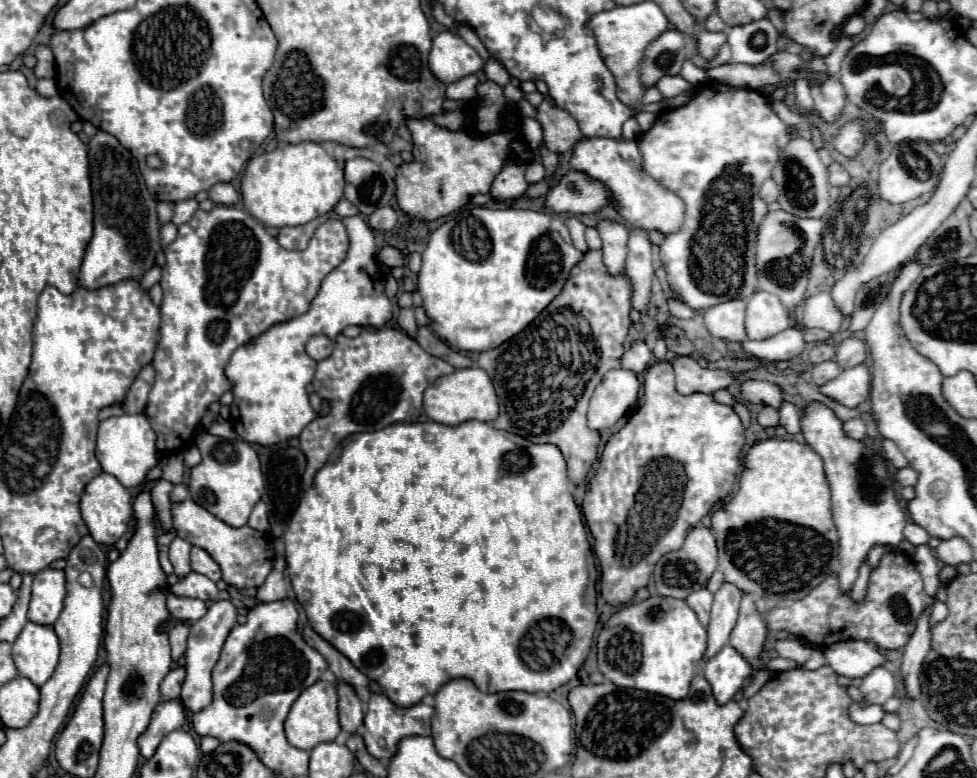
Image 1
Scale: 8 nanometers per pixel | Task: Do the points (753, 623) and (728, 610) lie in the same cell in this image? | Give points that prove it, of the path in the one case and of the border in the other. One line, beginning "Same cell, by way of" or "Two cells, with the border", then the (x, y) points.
Two cells, with the border (729, 644), (730, 633), (732, 633), (732, 629), (736, 626), (739, 617), (739, 608), (743, 594)

